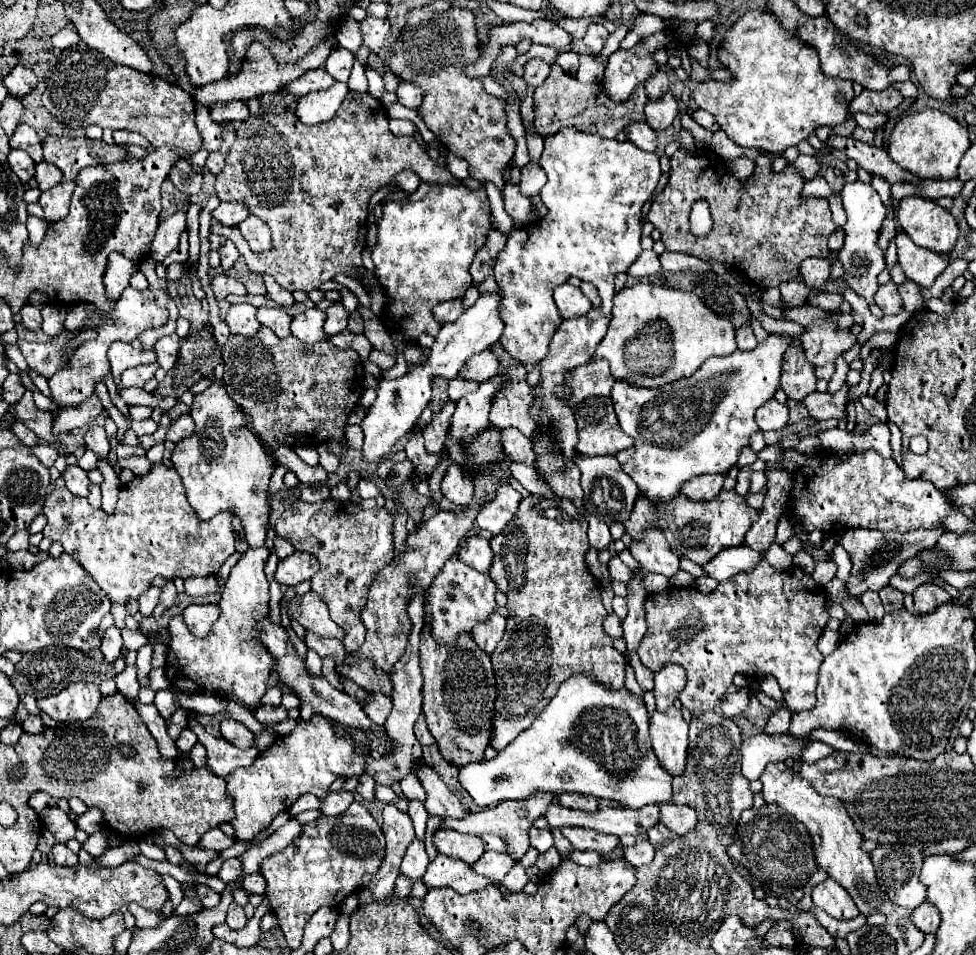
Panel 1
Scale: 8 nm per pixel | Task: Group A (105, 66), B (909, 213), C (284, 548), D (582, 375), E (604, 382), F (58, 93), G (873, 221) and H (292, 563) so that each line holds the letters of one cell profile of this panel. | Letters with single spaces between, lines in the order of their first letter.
A F
B
C
D E
G
H

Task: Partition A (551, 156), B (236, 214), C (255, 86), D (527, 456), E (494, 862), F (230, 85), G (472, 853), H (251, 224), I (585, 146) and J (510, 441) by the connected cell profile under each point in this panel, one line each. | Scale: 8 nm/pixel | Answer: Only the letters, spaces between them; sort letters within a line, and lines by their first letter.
A I
B
C F
D J
E
G
H

